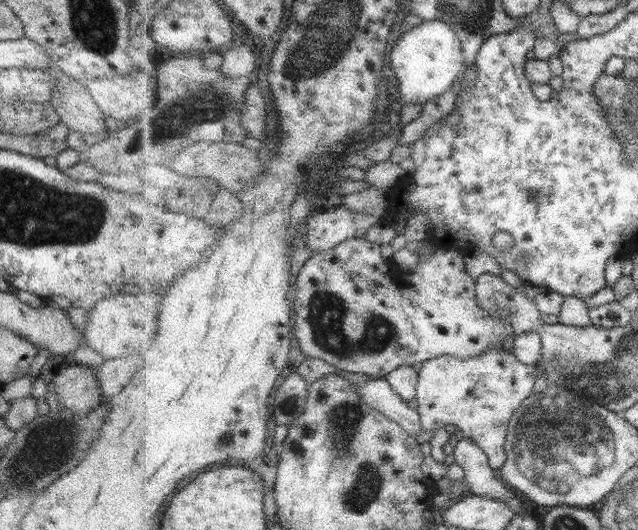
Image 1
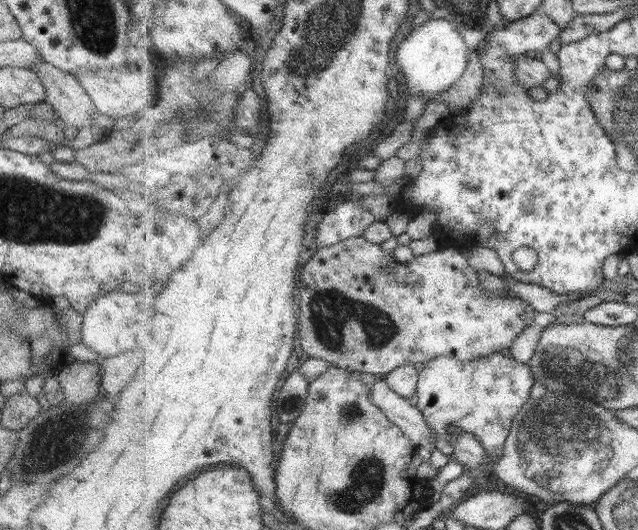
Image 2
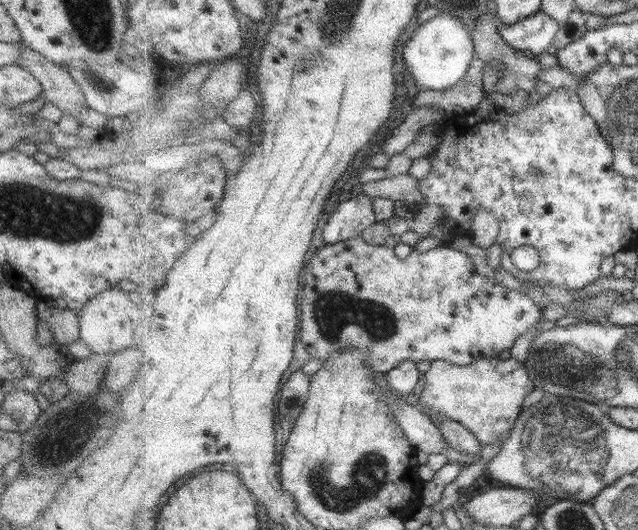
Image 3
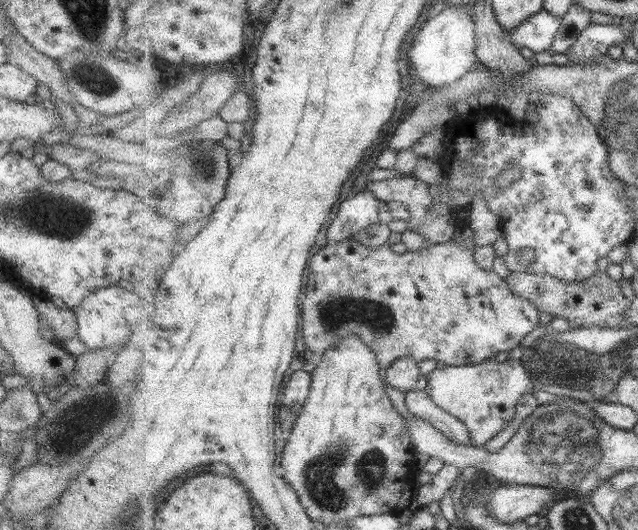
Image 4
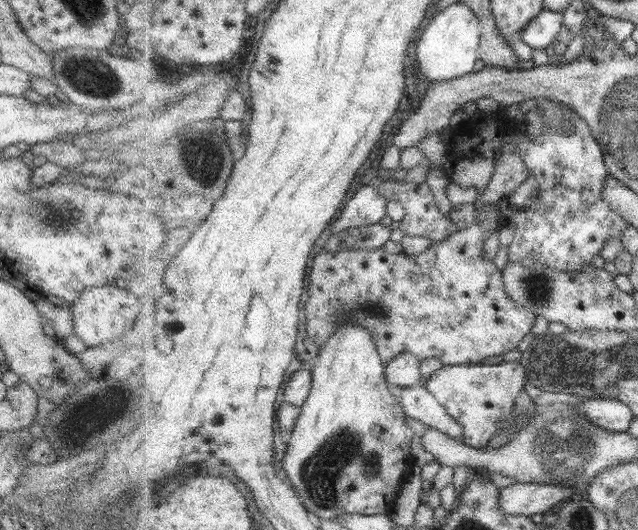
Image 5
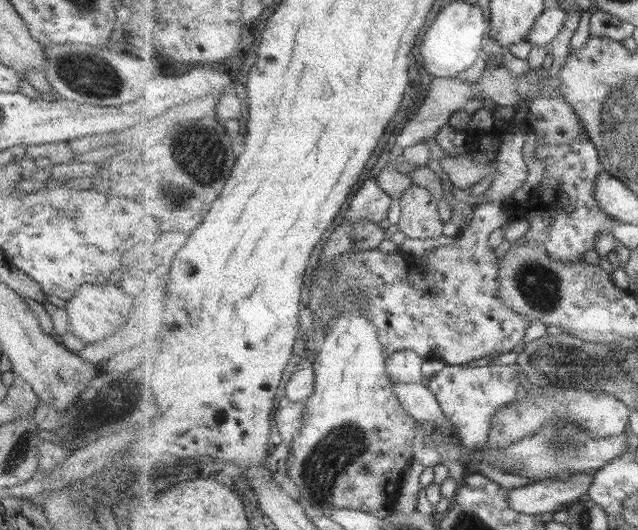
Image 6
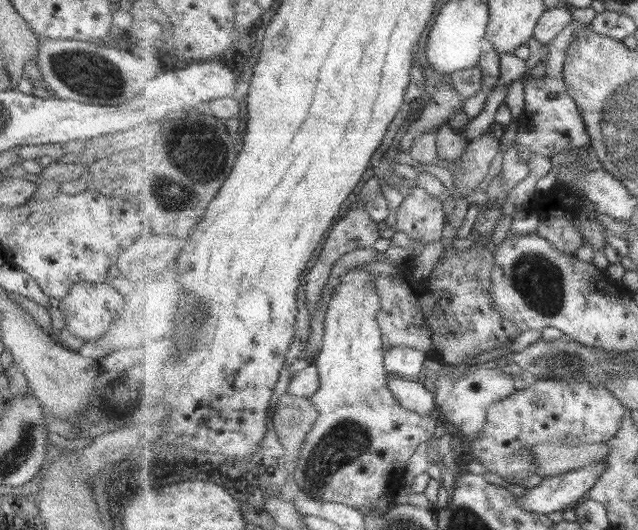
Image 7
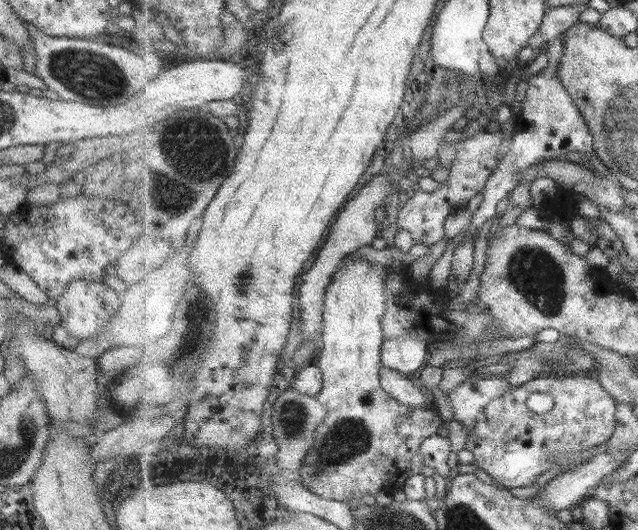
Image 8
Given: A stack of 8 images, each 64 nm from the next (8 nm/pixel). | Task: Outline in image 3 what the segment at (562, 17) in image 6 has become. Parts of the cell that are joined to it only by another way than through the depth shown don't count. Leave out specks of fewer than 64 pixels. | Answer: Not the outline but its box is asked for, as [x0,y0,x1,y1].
[501,10,560,56]

